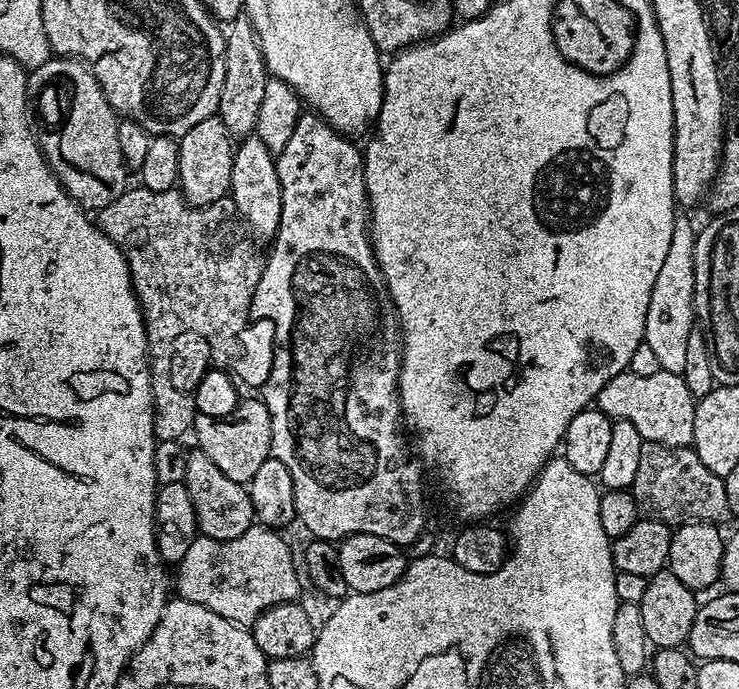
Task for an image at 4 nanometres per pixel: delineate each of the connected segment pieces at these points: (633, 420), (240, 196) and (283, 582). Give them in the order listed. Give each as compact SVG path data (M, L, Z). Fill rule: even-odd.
M627 370L619 372L596 395L595 407L613 420L625 420L638 430L644 441L661 444L667 448L687 448L694 438L694 410L696 400L681 373L660 371L658 374L634 374Z
M256 135L245 136L235 145L230 170L230 199L236 203L240 218L257 241L271 242L280 229L282 186L278 182L276 156Z
M253 524L245 534L230 540L197 535L182 562L176 566L178 576L175 575L174 584L178 586L177 595L206 606L235 624L253 625L264 611L298 598L299 571L291 551L291 545L275 529L261 524Z

